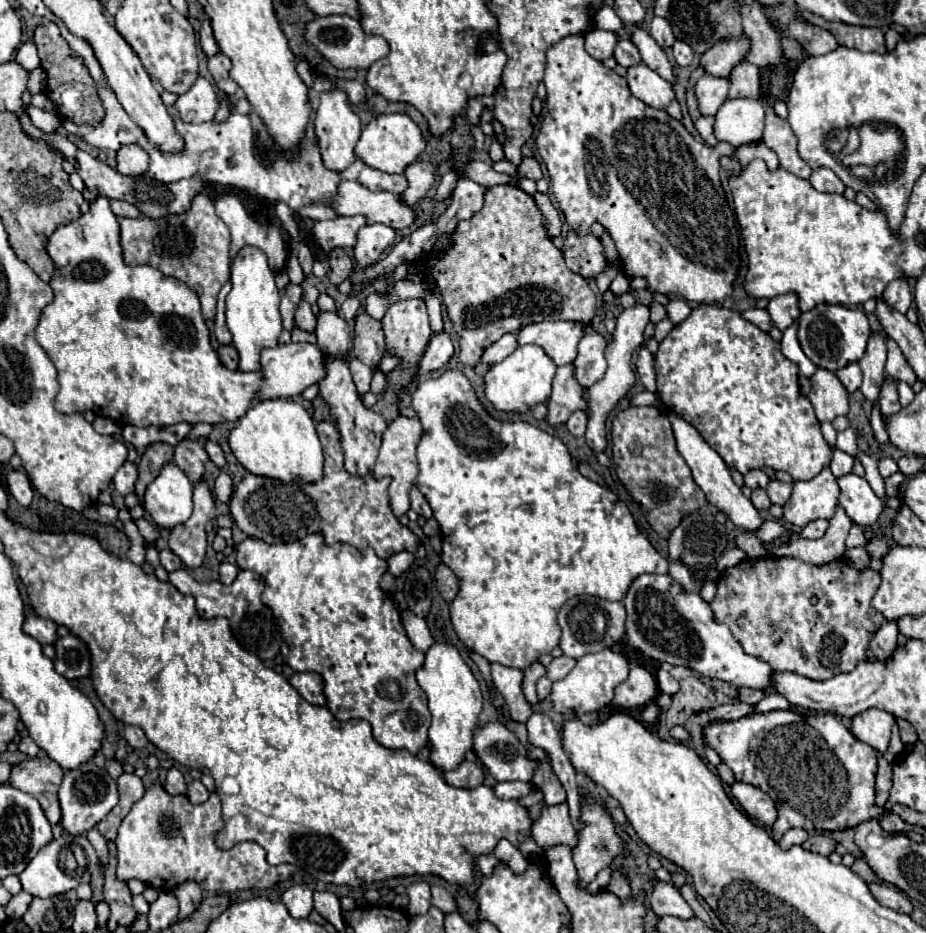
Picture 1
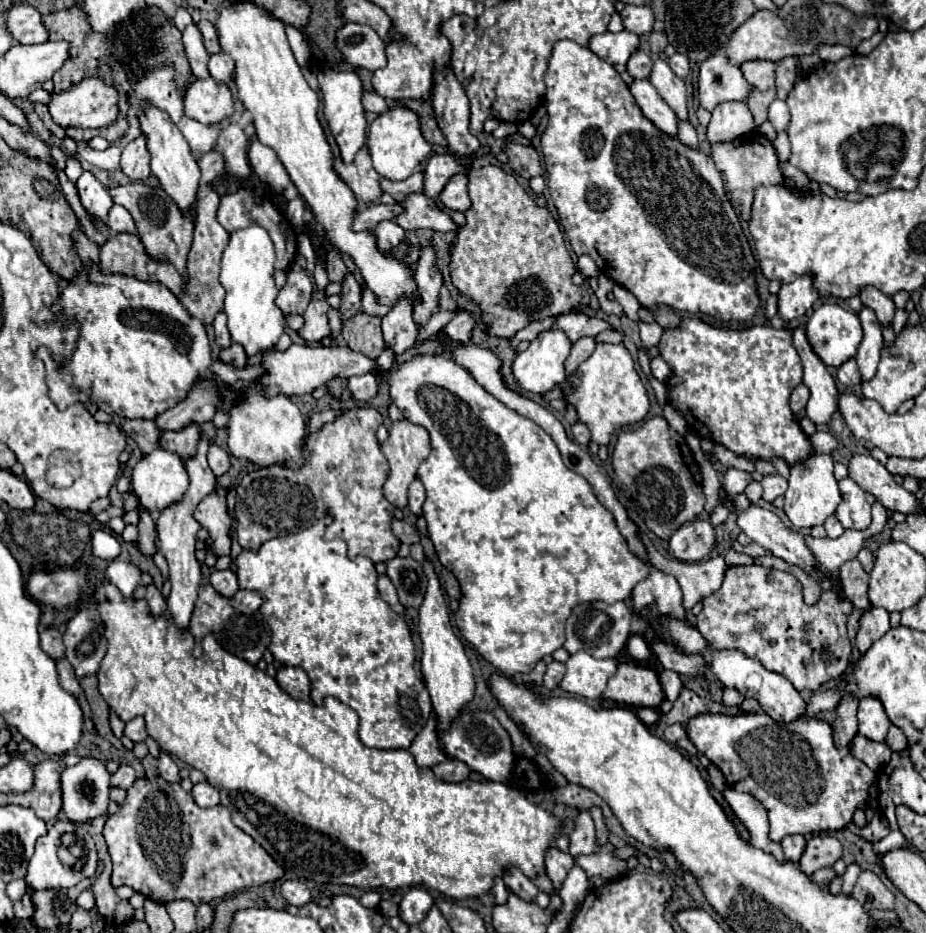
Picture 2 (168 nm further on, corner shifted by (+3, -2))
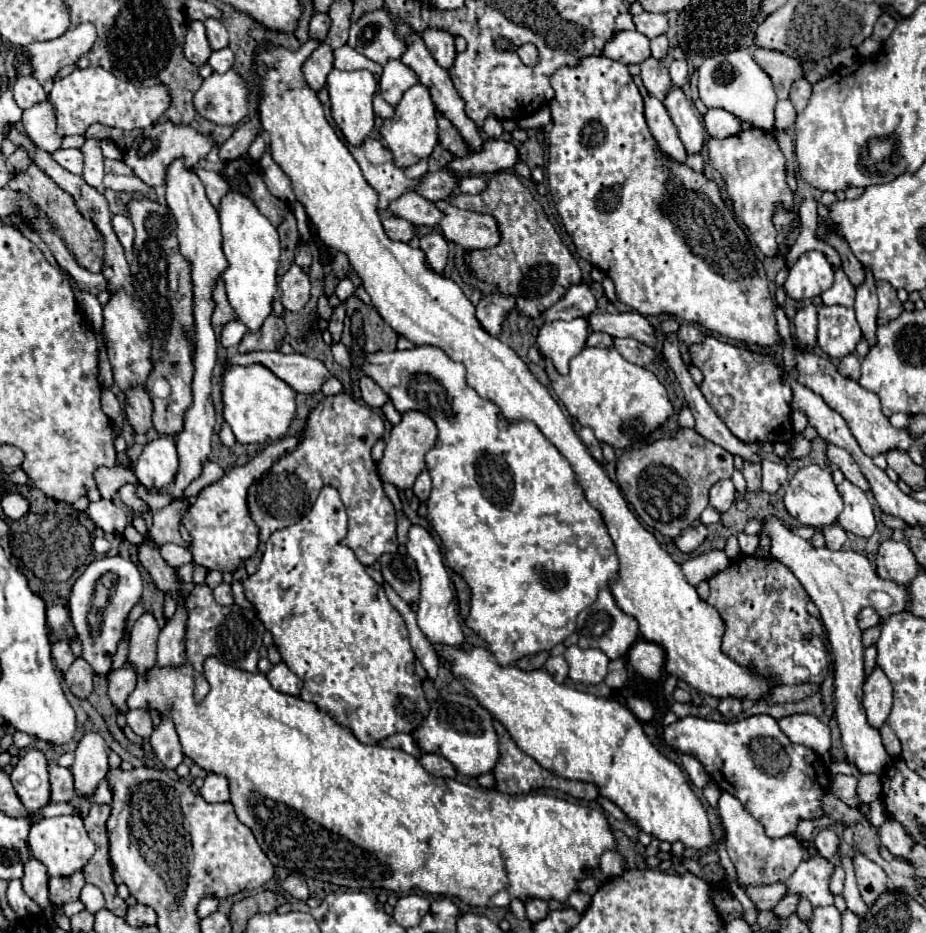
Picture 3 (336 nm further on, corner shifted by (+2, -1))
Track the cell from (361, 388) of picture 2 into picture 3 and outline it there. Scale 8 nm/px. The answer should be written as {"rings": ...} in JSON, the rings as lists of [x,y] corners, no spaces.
{"rings":[[[368,376],[360,378],[360,392],[362,392],[362,400],[374,408],[382,408],[384,402],[388,400],[384,390],[380,390],[380,386],[376,386],[376,382],[372,382],[372,378]]]}

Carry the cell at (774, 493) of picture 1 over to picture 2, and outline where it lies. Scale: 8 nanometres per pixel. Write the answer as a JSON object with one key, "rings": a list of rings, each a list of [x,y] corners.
{"rings":[[[779,473],[765,475],[761,479],[761,485],[763,485],[763,499],[765,501],[773,501],[775,497],[779,497],[779,495],[783,495],[787,491],[787,479],[781,477]]]}

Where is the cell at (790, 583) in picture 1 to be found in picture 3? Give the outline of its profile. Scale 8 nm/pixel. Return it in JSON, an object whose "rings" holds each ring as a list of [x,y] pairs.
{"rings":[[[740,556],[736,558],[728,570],[712,576],[710,598],[706,600],[714,606],[724,620],[724,636],[722,636],[722,652],[728,654],[740,666],[752,668],[758,674],[766,674],[778,684],[816,684],[820,686],[832,664],[832,652],[828,646],[828,636],[818,618],[806,612],[806,590],[800,586],[798,578],[774,558],[754,558]]]}

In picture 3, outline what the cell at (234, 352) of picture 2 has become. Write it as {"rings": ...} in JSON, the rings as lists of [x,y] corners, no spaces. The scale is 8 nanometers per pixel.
{"rings":[[[270,316],[264,322],[264,328],[254,334],[244,334],[242,342],[238,344],[240,352],[254,352],[254,350],[278,350],[280,340],[286,336],[286,326],[282,318]]]}

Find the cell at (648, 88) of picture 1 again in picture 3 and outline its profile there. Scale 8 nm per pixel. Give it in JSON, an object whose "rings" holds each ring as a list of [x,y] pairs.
{"rings":[[[648,94],[644,98],[644,112],[646,112],[646,122],[648,128],[652,132],[652,136],[656,138],[660,150],[664,150],[664,154],[668,154],[670,158],[676,158],[678,162],[686,160],[686,148],[678,136],[678,130],[668,114],[668,110],[664,108],[664,104]]]}

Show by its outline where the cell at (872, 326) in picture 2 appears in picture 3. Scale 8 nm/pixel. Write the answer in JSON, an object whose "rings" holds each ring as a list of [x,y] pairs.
{"rings":[[[866,270],[866,282],[864,286],[856,288],[856,302],[854,302],[854,310],[856,310],[856,320],[862,328],[862,334],[866,338],[866,342],[870,346],[876,344],[876,316],[878,316],[878,298],[876,298],[876,286],[874,286],[874,278],[872,272]]]}

